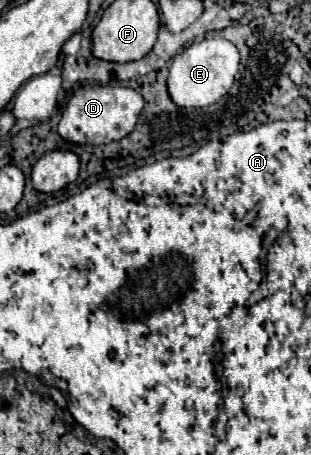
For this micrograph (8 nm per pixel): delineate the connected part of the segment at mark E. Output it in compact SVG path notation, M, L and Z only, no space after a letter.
M207 36L201 42L189 44L189 48L181 50L169 68L169 96L181 108L203 108L213 102L219 102L229 88L233 86L235 74L239 70L239 50L235 44L221 36Z

